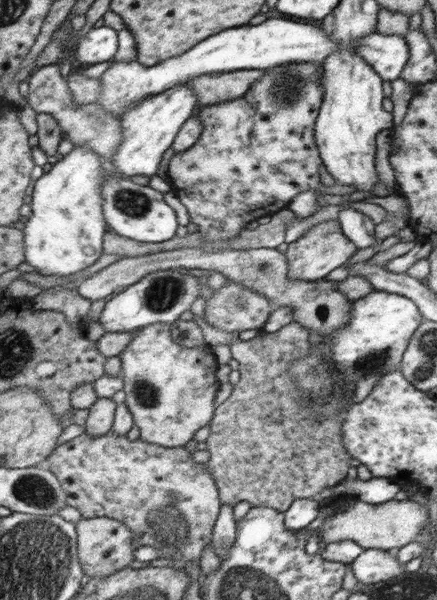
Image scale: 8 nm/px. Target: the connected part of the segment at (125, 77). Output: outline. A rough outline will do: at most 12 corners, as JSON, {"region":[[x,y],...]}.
{"region":[[283,18],[229,28],[155,66],[112,59],[97,102],[121,118],[197,75],[318,62],[336,42]]}

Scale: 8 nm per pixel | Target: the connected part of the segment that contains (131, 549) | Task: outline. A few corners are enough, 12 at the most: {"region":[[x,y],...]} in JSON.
{"region":[[81,518],[79,560],[87,576],[129,567],[141,546],[116,519]]}

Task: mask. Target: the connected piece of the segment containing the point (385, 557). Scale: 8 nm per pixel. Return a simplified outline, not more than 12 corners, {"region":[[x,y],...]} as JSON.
{"region":[[363,549],[349,563],[359,583],[404,578],[394,551]]}

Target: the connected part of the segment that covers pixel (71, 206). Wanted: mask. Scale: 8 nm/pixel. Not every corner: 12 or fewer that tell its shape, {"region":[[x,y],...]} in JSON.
{"region":[[74,146],[36,180],[26,262],[71,276],[103,256],[99,154]]}

